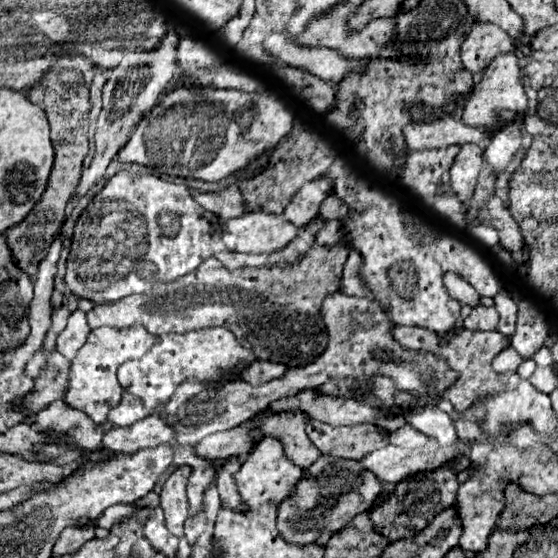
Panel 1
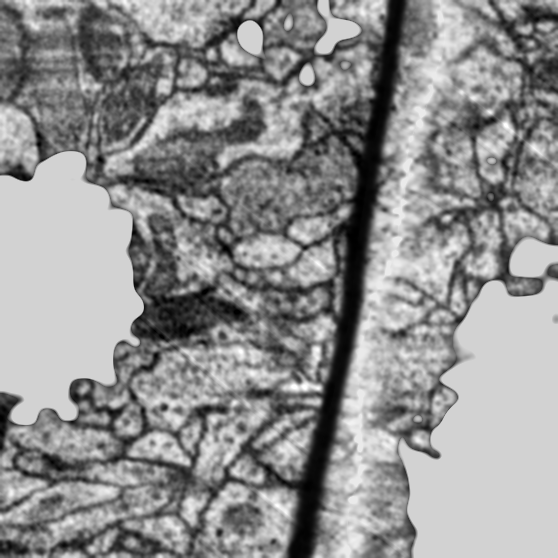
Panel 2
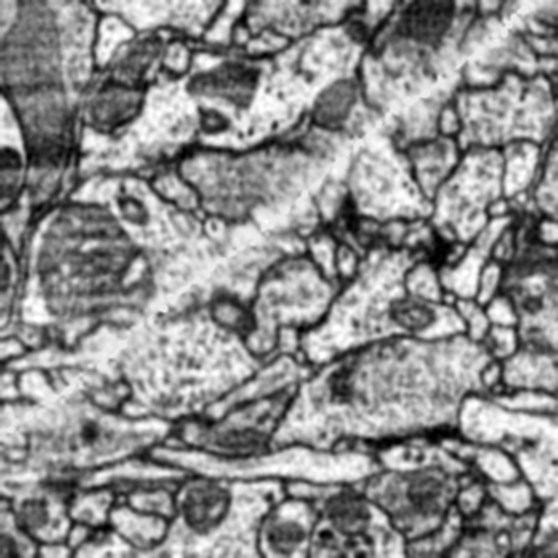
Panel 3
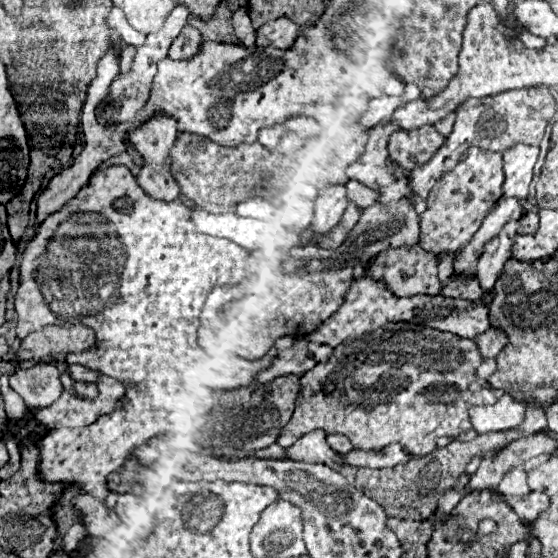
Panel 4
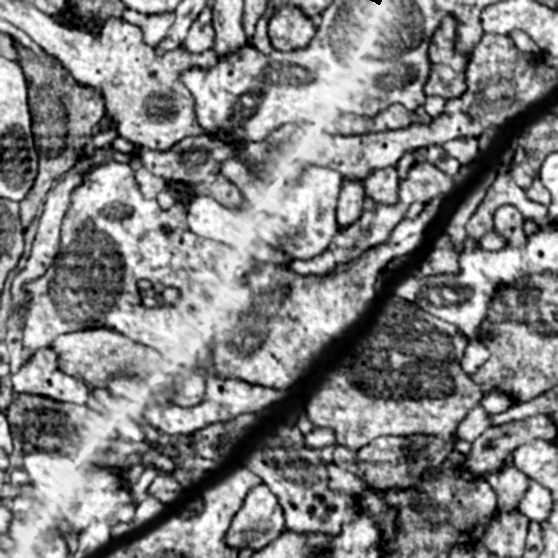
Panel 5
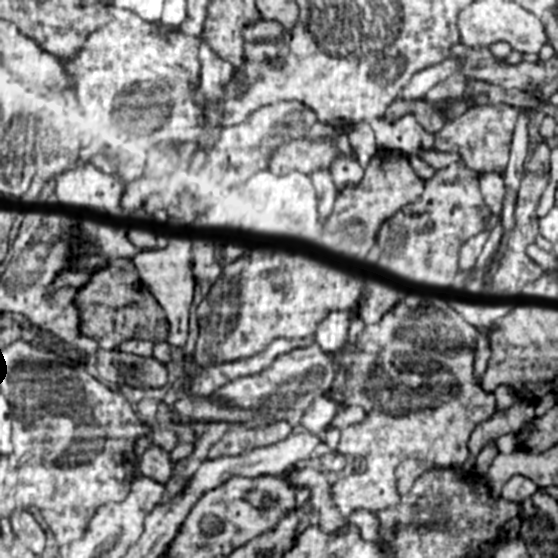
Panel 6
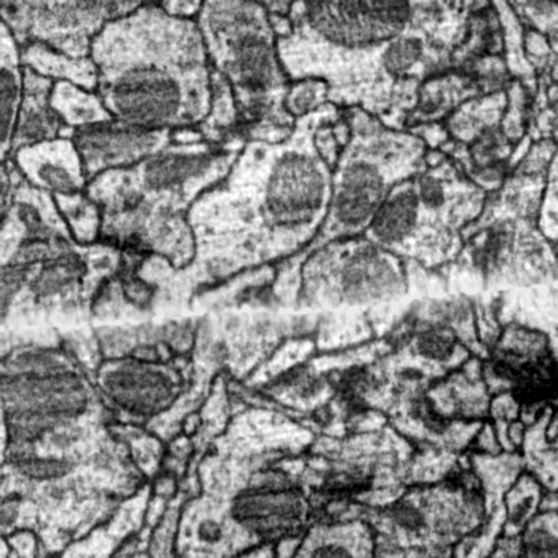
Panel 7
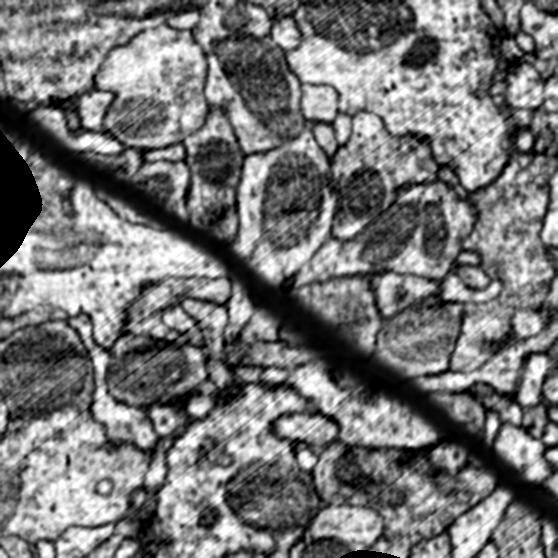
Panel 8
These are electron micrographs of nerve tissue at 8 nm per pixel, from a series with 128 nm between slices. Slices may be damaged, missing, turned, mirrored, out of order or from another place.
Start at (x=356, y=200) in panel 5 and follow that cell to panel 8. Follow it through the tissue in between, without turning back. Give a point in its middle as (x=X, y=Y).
(x=323, y=133)

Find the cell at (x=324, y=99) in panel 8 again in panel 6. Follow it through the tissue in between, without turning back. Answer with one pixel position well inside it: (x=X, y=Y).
(x=241, y=150)

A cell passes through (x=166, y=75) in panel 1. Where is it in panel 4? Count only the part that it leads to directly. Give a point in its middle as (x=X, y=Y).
(x=130, y=92)

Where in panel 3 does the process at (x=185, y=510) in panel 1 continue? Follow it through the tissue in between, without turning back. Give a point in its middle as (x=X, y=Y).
(x=284, y=371)

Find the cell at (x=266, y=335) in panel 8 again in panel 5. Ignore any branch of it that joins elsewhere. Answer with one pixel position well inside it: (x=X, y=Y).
(x=283, y=327)

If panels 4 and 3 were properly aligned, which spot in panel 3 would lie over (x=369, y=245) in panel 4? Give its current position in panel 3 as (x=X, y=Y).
(x=371, y=248)

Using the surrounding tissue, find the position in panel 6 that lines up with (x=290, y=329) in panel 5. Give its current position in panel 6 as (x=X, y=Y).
(x=273, y=291)

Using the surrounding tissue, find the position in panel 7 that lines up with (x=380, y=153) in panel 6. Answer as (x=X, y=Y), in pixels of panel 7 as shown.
(x=382, y=138)

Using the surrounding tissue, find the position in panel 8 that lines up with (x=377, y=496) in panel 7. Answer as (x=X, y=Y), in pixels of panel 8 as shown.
(x=377, y=482)

